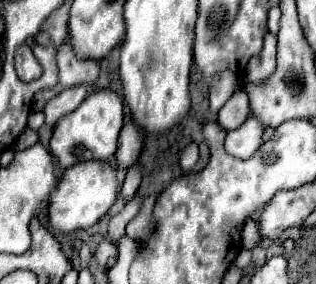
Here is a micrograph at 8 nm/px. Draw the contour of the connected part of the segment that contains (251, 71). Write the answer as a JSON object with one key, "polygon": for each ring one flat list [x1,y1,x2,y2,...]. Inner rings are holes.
{"polygon":[[268,33,264,37,264,47,262,47,260,55,256,55,248,61,246,71,244,71,244,81,262,83,274,73,274,67,276,67,276,37]]}

